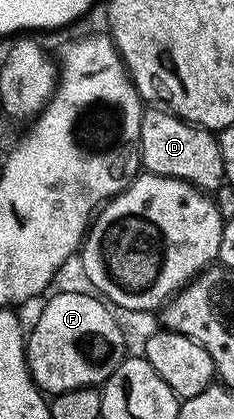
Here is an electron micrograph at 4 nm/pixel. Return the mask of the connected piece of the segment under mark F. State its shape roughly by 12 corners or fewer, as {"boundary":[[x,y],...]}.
{"boundary":[[93,292],[48,298],[26,337],[43,394],[101,387],[128,356]]}

